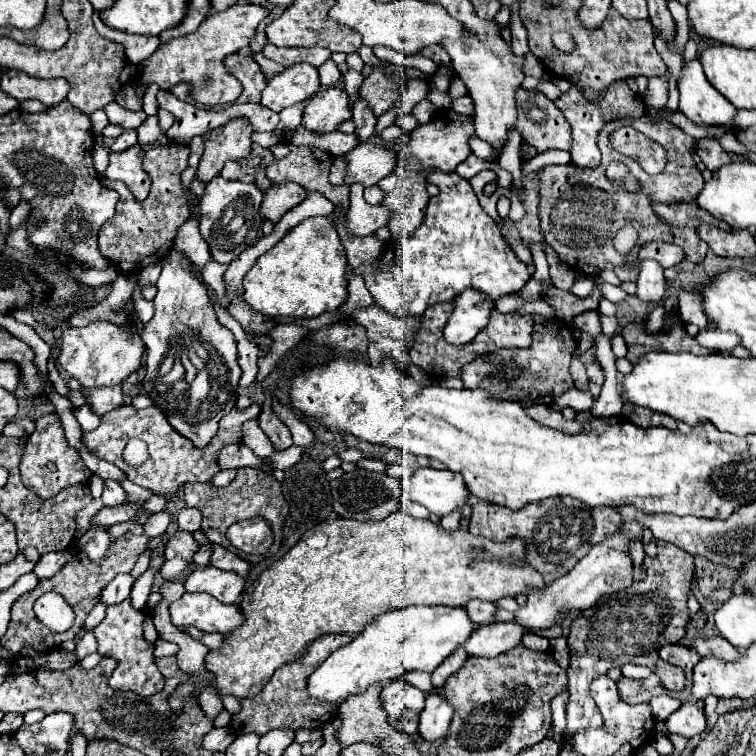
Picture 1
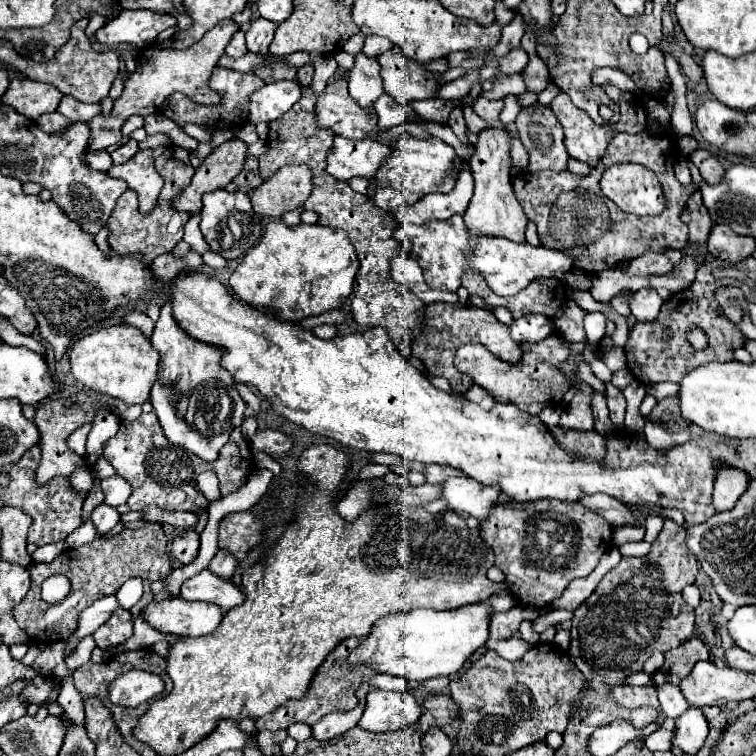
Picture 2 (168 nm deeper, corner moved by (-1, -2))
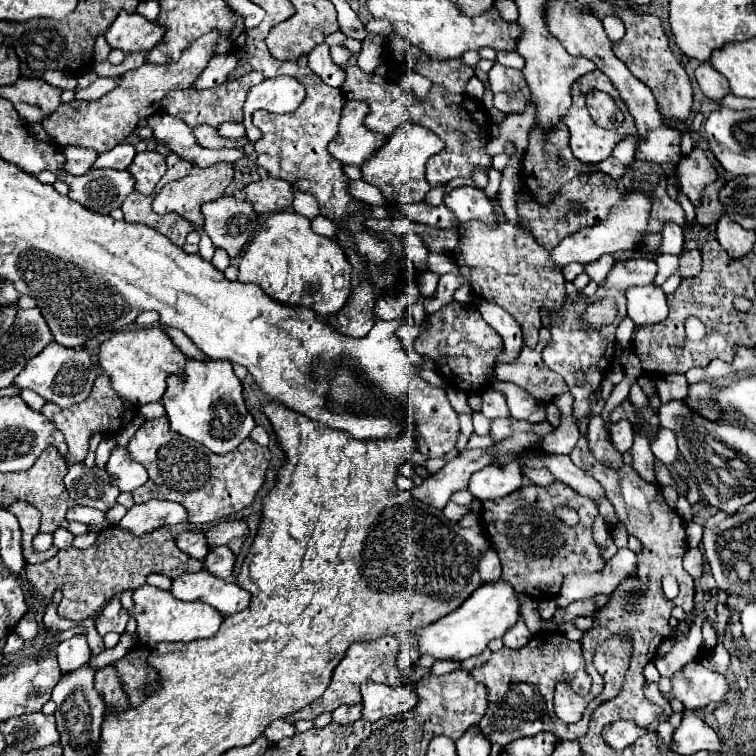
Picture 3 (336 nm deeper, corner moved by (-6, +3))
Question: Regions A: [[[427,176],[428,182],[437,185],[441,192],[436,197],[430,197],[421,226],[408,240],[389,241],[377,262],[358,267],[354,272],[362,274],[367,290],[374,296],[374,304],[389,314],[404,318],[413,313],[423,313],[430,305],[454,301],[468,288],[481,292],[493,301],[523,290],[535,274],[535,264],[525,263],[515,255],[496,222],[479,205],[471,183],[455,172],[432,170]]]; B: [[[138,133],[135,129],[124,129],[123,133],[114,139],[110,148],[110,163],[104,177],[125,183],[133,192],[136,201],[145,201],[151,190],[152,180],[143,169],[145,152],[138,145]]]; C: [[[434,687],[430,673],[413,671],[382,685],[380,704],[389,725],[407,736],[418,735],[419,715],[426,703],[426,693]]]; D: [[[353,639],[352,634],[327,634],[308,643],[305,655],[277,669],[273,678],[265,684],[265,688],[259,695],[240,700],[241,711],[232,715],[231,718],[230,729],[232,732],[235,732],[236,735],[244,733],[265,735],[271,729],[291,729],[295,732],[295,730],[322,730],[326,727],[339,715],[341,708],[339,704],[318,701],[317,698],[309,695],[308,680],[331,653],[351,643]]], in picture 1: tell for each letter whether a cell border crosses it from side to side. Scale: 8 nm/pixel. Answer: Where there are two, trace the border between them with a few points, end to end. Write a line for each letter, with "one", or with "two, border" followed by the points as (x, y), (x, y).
A: one
B: two, border (137, 145), (134, 144), (126, 149), (110, 152)
C: two, border (400, 678), (412, 684), (424, 692)
D: one

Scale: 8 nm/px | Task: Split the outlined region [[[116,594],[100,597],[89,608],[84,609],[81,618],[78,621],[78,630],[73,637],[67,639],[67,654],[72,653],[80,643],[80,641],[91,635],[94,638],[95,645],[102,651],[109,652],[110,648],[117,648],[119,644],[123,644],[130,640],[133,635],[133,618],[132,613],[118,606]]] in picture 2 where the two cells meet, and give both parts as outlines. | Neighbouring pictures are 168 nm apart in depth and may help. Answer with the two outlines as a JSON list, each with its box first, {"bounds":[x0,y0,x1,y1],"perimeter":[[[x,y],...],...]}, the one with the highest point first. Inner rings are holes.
[{"bounds":[66,594,118,654],"perimeter":[[[116,594],[106,595],[94,601],[94,604],[90,605],[89,608],[84,609],[78,621],[78,630],[73,637],[66,641],[67,654],[72,653],[84,637],[94,634],[94,631],[111,617],[111,613],[118,609],[118,604]]]},{"bounds":[91,607,133,653],"perimeter":[[[118,607],[111,613],[111,617],[91,634],[95,645],[108,653],[110,648],[117,648],[119,644],[129,641],[133,635],[132,619],[130,611]]]}]

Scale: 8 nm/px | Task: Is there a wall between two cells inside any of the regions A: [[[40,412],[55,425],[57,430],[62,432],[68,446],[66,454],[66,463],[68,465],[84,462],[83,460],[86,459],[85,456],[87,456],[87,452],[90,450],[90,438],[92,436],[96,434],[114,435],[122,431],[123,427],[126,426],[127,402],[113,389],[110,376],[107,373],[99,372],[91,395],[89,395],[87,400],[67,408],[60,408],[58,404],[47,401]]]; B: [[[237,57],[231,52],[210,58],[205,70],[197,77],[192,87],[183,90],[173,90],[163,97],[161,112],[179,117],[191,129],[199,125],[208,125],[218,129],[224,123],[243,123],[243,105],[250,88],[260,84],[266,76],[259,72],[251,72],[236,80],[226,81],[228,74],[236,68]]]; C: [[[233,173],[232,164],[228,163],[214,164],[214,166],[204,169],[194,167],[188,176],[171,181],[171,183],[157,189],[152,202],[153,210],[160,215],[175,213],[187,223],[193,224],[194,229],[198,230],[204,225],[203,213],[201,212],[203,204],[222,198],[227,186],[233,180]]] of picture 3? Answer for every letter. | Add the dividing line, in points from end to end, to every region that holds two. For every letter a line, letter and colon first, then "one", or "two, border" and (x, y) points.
A: one
B: two, border (225, 81), (200, 90), (191, 87)
C: one

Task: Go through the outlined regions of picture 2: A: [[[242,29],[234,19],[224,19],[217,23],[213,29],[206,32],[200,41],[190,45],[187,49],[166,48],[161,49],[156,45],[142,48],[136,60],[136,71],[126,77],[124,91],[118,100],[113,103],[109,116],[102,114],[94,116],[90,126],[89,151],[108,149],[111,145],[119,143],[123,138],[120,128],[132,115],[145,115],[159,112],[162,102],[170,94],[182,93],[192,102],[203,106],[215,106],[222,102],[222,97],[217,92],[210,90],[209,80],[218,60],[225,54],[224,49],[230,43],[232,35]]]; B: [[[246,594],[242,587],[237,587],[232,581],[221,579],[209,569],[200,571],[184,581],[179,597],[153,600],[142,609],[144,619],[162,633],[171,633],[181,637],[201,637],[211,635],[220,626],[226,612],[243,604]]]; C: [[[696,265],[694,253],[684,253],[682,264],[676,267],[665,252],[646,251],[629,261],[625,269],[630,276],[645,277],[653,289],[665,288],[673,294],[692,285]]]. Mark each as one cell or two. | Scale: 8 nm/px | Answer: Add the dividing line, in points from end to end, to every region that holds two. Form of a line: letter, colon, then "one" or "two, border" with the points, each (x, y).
A: one
B: two, border (179, 596), (187, 600), (213, 602), (225, 613)
C: two, border (675, 266), (666, 274), (644, 276)

